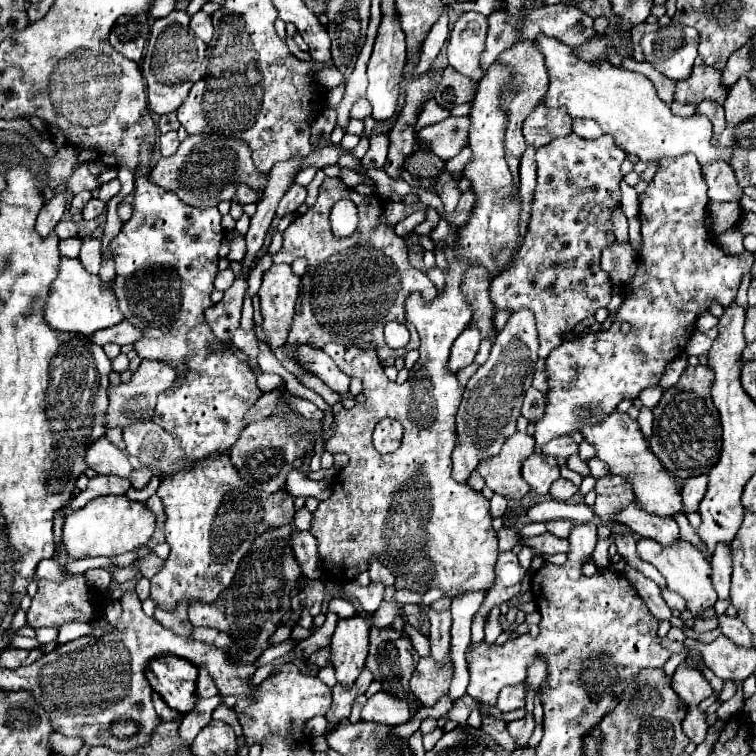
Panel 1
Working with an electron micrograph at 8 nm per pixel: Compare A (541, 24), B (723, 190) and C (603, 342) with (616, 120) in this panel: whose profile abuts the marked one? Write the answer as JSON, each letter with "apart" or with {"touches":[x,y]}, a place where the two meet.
{"A":{"touches":[554,37]},"B":{"touches":[715,161]},"C":{"touches":[680,155]}}

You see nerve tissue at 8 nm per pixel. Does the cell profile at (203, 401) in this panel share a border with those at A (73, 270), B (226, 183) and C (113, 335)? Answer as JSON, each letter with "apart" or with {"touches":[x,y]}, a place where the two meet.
{"A":{"touches":[117,303]},"B":{"touches":[174,194]},"C":{"touches":[136,327]}}

